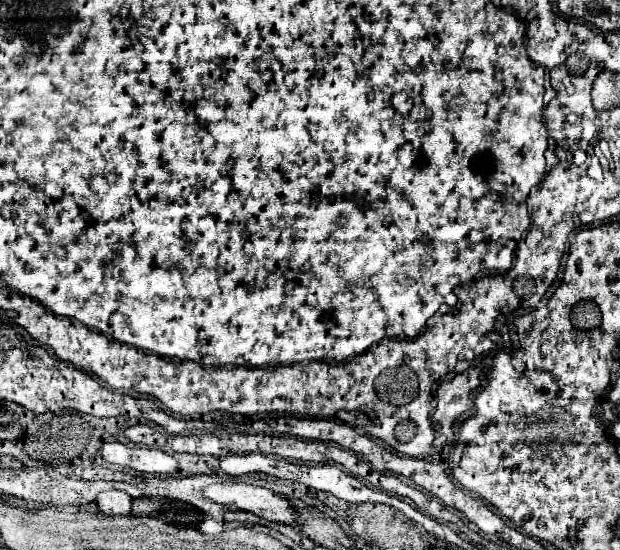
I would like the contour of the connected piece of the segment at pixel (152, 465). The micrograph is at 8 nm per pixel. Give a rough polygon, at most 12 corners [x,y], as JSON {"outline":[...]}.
{"outline":[[104,444],[102,458],[148,474],[170,474],[176,460],[158,448]]}

